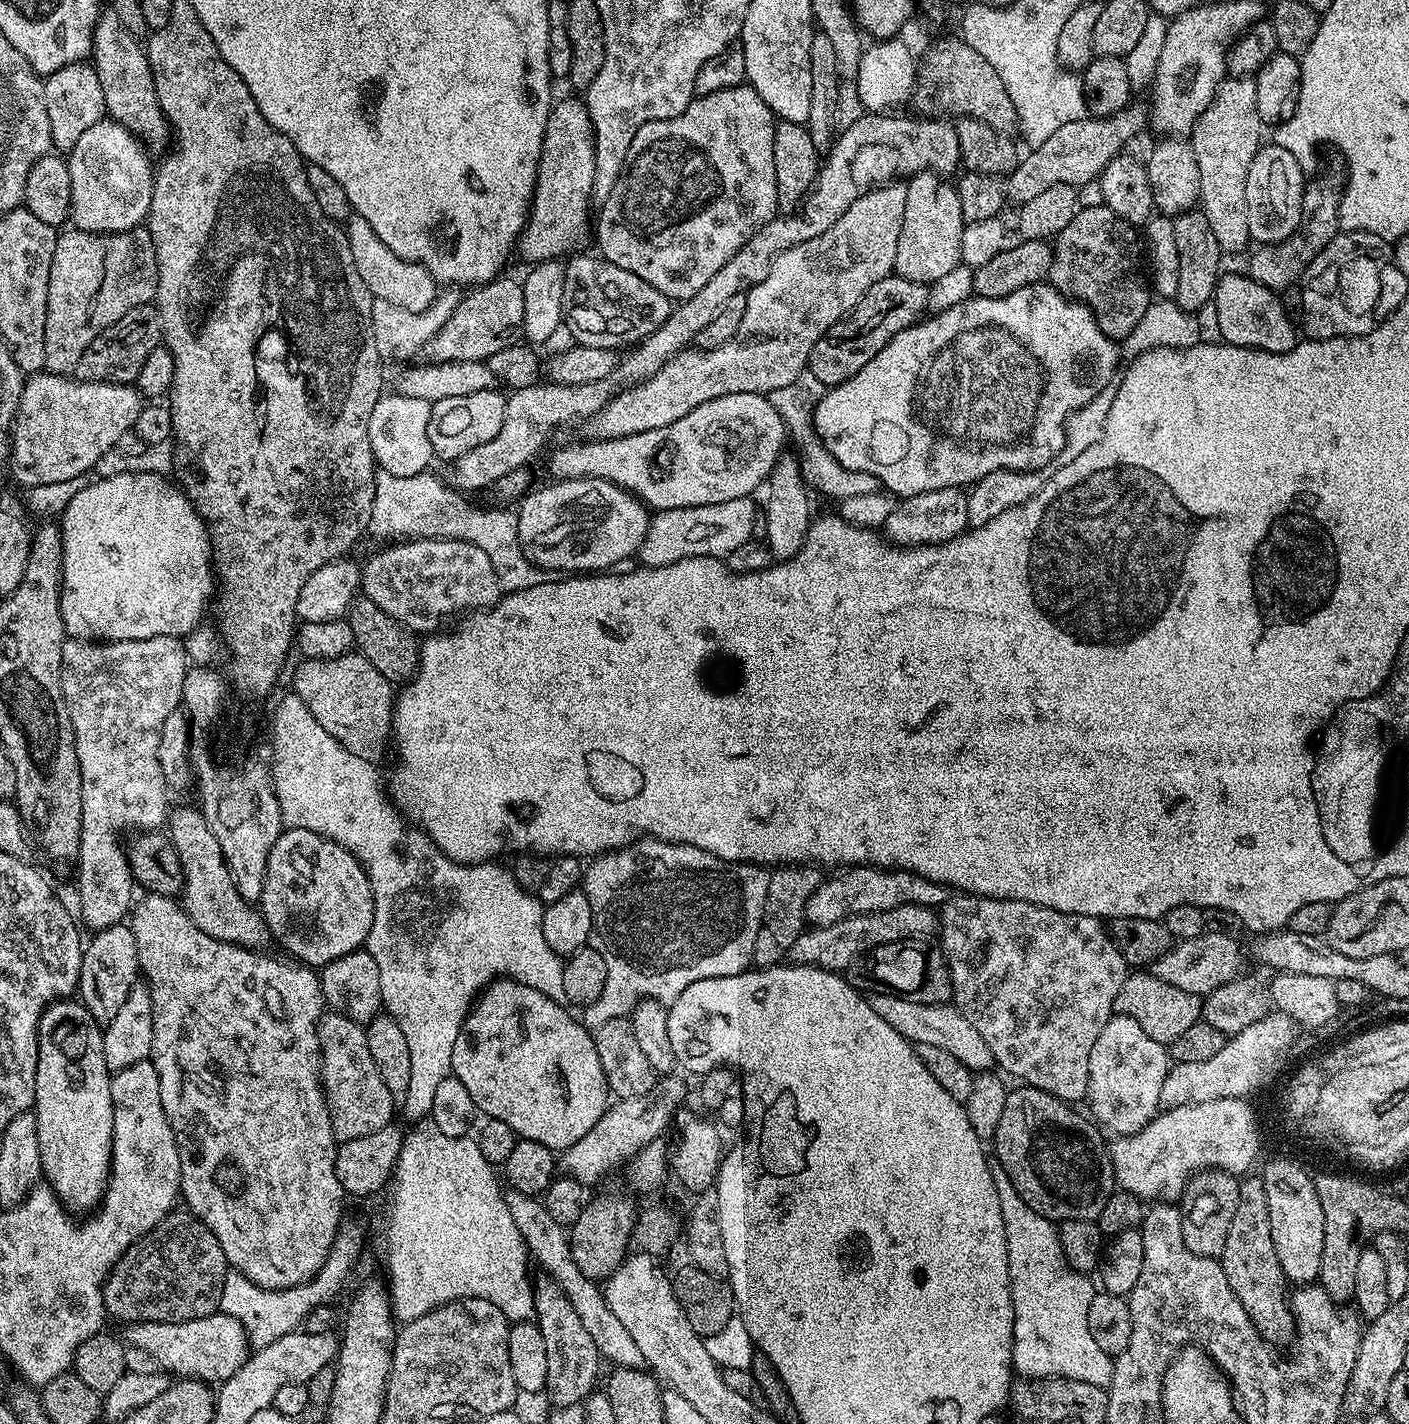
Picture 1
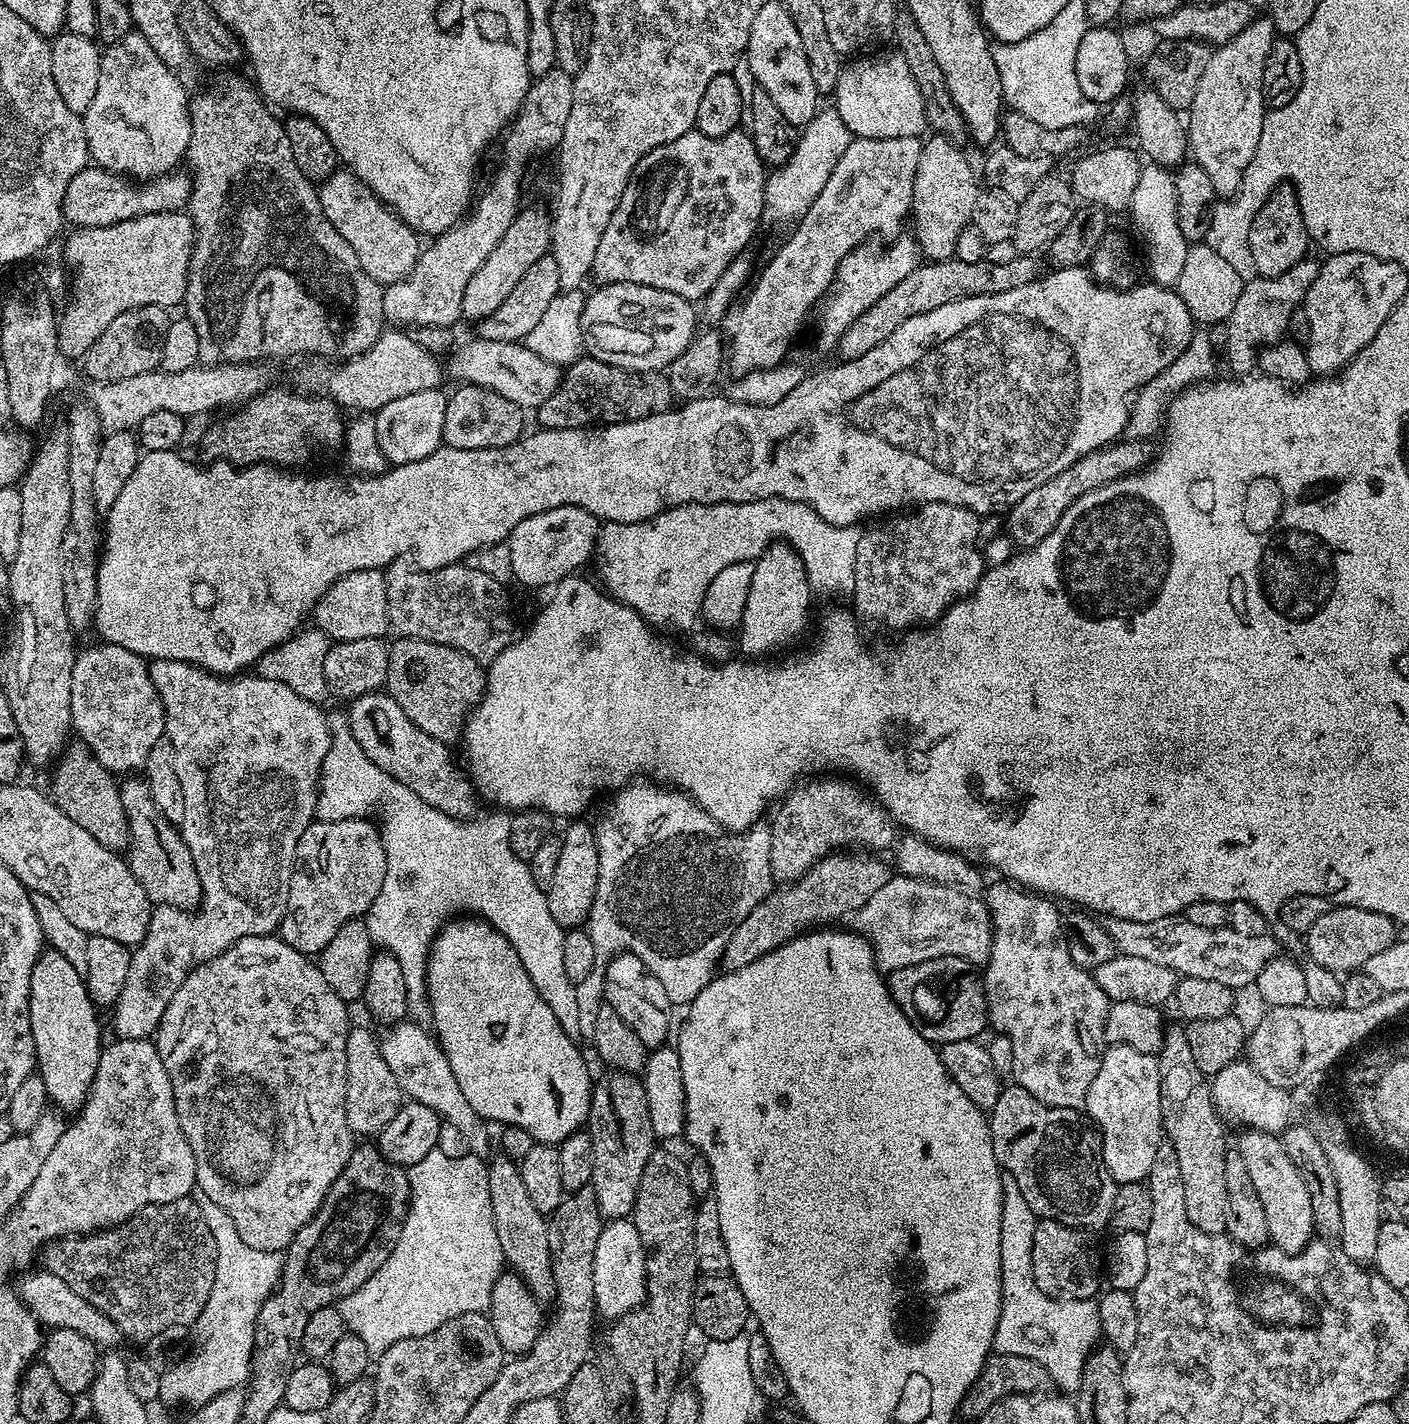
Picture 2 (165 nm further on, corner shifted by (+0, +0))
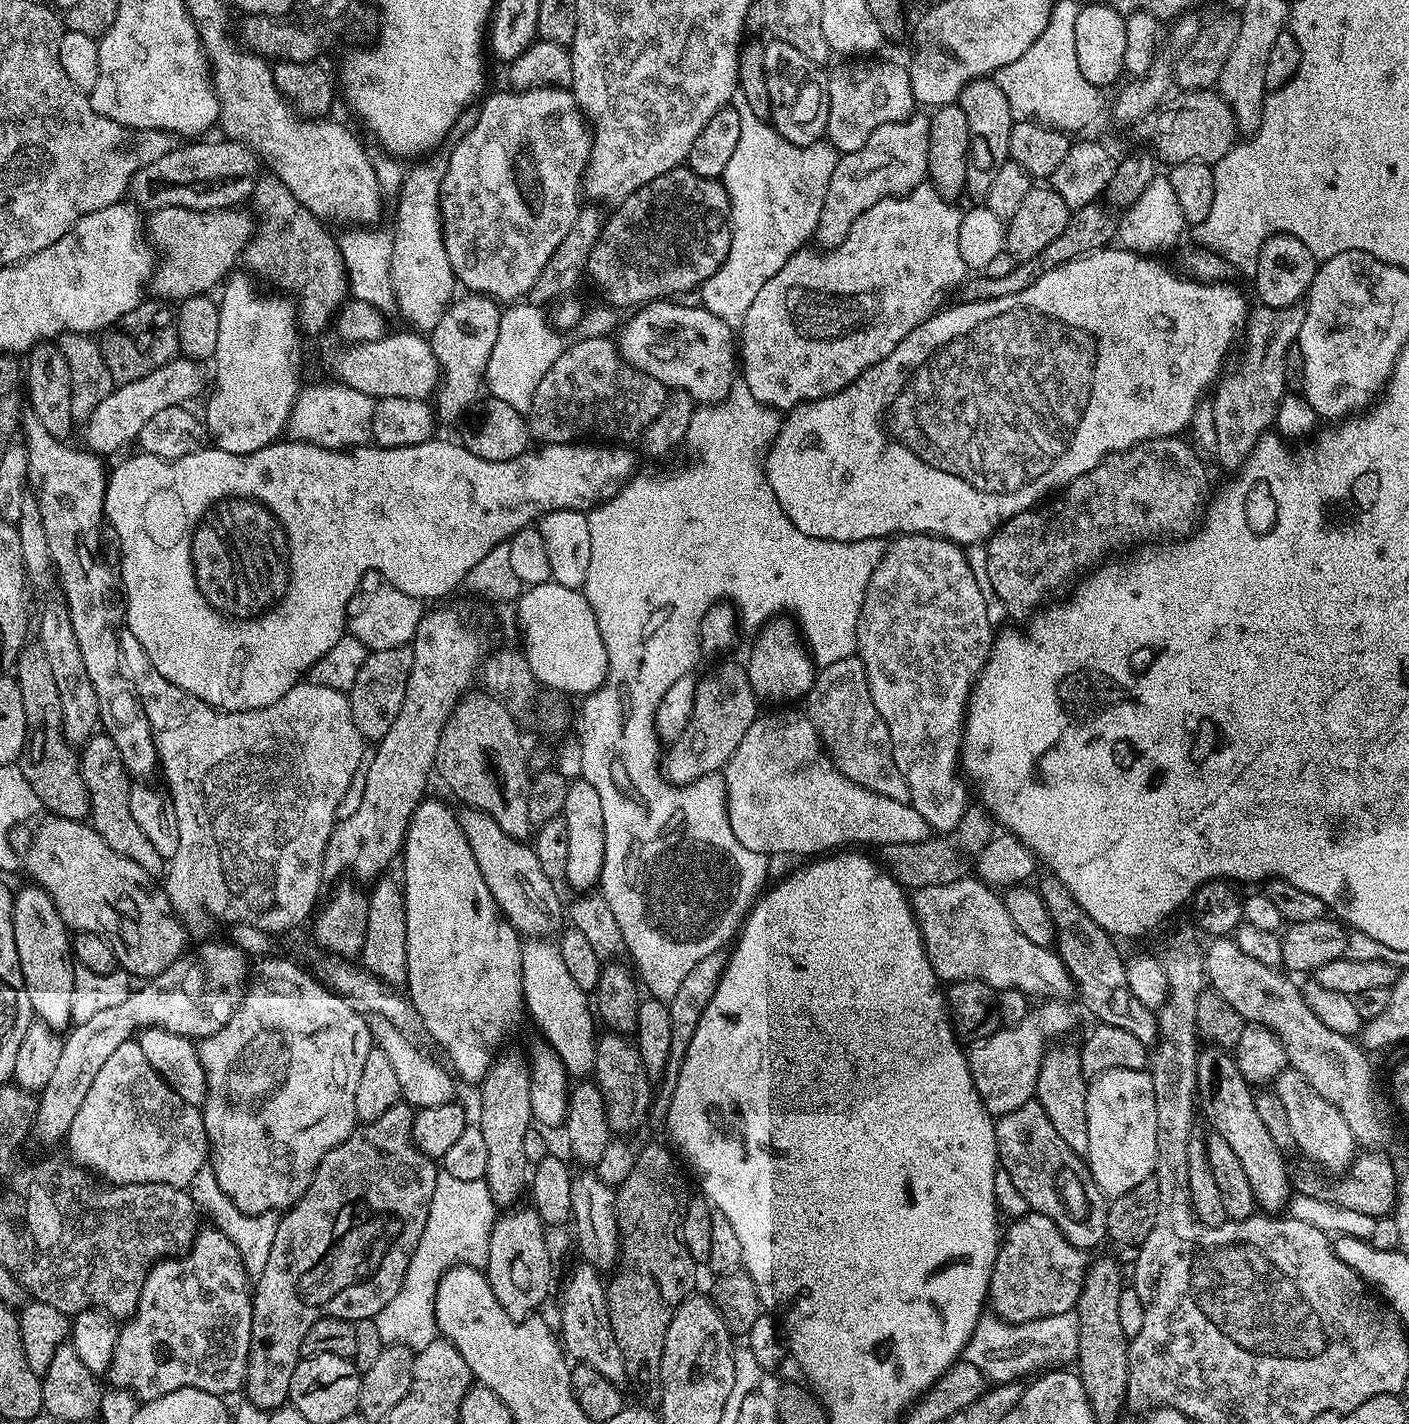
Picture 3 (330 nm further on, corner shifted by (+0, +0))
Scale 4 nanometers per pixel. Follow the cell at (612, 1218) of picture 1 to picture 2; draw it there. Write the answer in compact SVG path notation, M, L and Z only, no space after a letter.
M612 1070L607 1074L595 1081L588 1111L586 1131L594 1142L594 1174L590 1186L598 1198L601 1217L622 1220L631 1217L642 1170L646 1170L658 1141L654 1126L650 1126L650 1106L646 1106L643 1079L631 1072Z

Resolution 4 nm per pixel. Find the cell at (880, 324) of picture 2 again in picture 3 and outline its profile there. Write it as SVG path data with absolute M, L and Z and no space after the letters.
M1097 202L1077 208L1069 215L1066 230L1062 230L1062 234L1058 234L1058 238L1054 238L1054 242L1050 242L1050 246L1046 246L1046 250L1042 250L1042 254L1029 260L1016 262L1013 269L1010 270L1010 274L1006 274L1005 277L994 278L985 274L973 275L960 285L959 295L964 295L961 297L965 301L969 301L993 300L994 298L1006 298L1006 294L1018 294L1018 290L1026 290L1026 286L1034 286L1034 282L1038 282L1038 278L1042 278L1042 274L1046 274L1066 262L1077 260L1079 256L1084 256L1088 252L1109 247L1116 240L1117 227L1117 213L1103 203Z

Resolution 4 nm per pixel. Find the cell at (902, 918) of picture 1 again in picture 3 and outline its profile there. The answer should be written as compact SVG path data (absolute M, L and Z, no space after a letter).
M965 878L946 886L918 888L911 893L910 899L924 939L928 961L941 981L981 980L997 990L1017 988L1020 992L1027 992L1032 998L1071 1001L1077 995L1076 981L1068 973L1068 967L1060 961L1059 955L1052 948L1034 946L1034 942L1030 942L1030 938L1026 938L1026 934L1018 930L1014 918L1010 918L1010 910L1006 910L1001 893L983 880Z

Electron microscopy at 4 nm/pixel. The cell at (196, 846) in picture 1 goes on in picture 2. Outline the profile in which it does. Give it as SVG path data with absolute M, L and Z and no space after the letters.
M128 778L119 785L122 805L128 819L128 847L126 859L128 869L134 878L146 890L153 905L174 906L185 910L196 910L202 899L202 886L198 878L198 870L194 866L194 858L190 858L190 850L184 837L180 835L177 825L172 824L158 810L154 798L150 794L150 786L143 778Z

